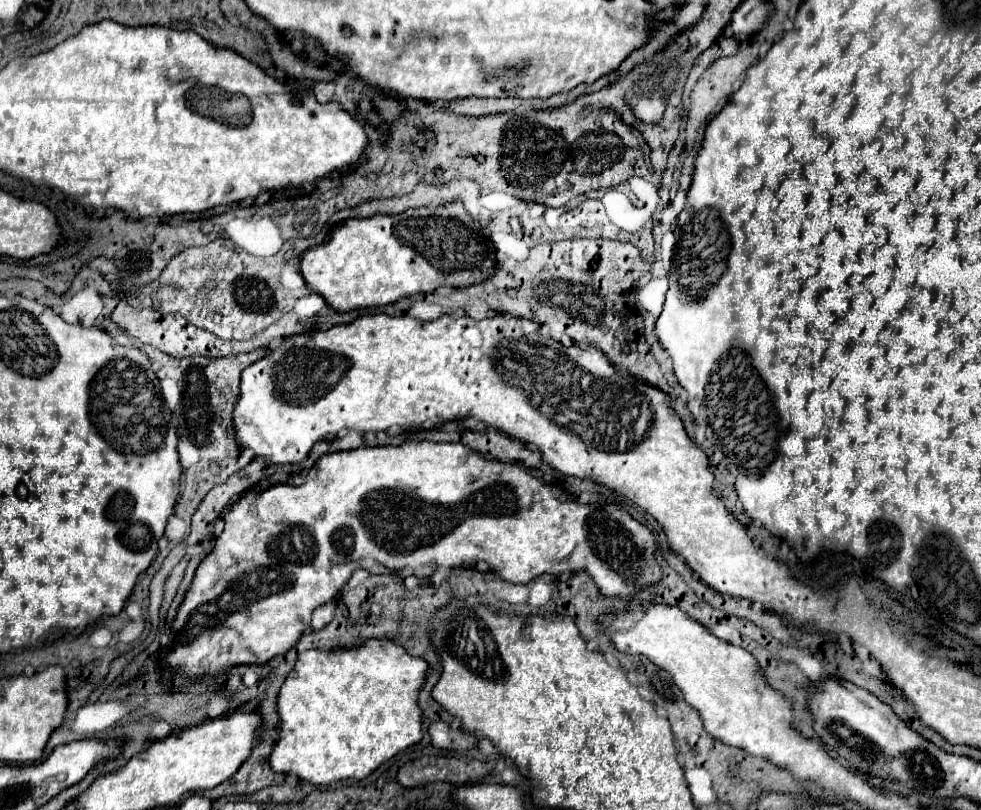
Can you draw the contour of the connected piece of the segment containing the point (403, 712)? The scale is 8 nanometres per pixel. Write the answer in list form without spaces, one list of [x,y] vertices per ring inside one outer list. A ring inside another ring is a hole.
[[[368,640],[360,648],[350,648],[350,650],[332,650],[332,652],[322,652],[322,650],[306,650],[298,654],[294,670],[288,674],[286,682],[280,688],[278,696],[278,712],[280,712],[280,738],[274,744],[272,756],[270,756],[270,766],[274,772],[284,772],[284,774],[294,774],[300,780],[312,782],[312,784],[330,784],[336,780],[362,780],[370,776],[380,764],[396,756],[398,752],[406,750],[412,744],[418,744],[422,740],[422,710],[418,706],[418,692],[426,684],[428,678],[428,662],[418,656],[410,656],[402,646],[394,644],[392,640]]]

